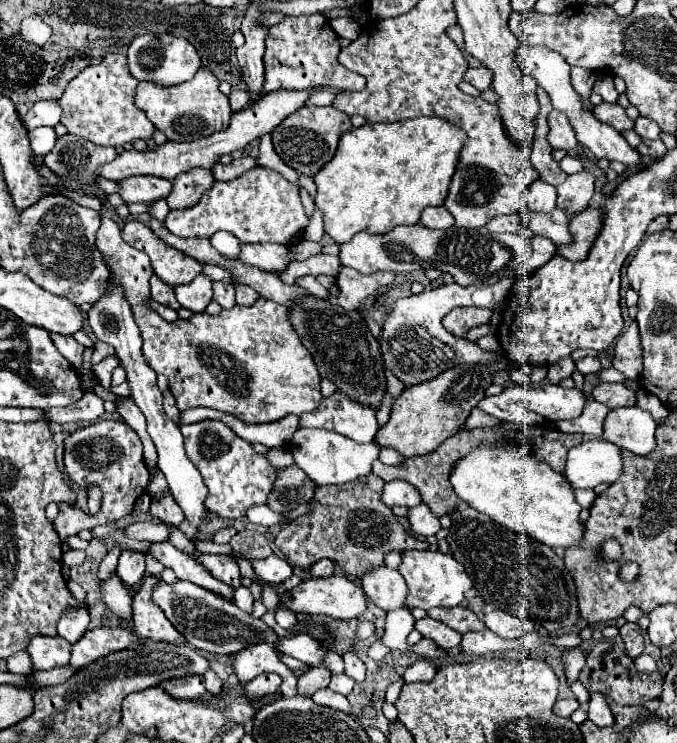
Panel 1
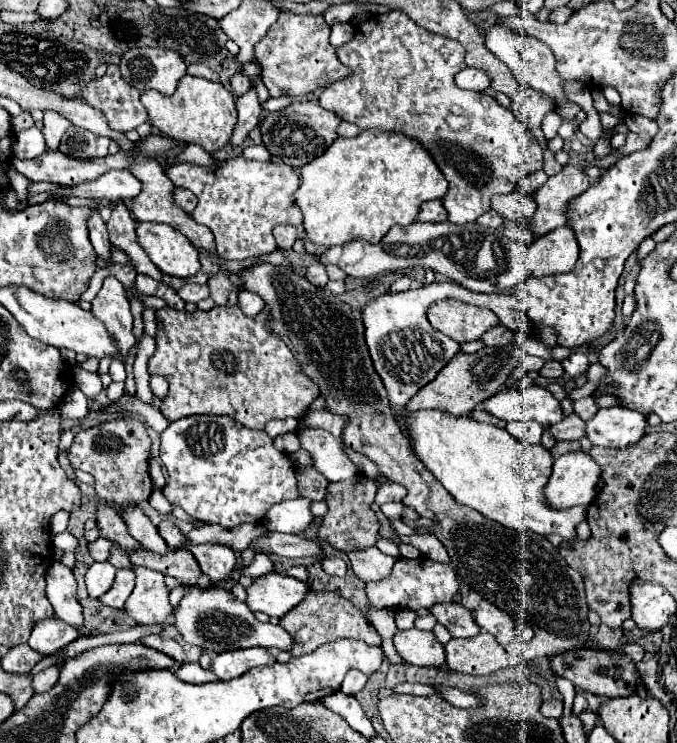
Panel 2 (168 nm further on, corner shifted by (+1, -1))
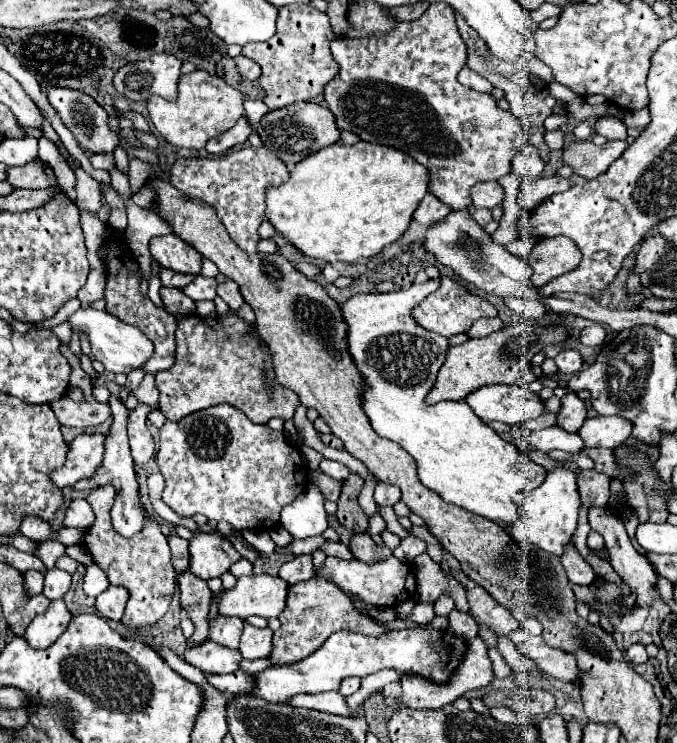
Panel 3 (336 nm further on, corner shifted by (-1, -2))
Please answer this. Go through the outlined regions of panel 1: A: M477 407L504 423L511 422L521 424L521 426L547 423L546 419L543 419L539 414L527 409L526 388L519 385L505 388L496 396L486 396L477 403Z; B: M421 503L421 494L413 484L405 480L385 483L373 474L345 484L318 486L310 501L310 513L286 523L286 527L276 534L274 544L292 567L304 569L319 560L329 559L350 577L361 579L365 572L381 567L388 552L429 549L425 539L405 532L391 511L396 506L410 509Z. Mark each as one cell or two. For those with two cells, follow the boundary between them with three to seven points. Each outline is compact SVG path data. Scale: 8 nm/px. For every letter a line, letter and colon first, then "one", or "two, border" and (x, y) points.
A: one
B: two, border (385, 483), (380, 493), (380, 498), (390, 508)

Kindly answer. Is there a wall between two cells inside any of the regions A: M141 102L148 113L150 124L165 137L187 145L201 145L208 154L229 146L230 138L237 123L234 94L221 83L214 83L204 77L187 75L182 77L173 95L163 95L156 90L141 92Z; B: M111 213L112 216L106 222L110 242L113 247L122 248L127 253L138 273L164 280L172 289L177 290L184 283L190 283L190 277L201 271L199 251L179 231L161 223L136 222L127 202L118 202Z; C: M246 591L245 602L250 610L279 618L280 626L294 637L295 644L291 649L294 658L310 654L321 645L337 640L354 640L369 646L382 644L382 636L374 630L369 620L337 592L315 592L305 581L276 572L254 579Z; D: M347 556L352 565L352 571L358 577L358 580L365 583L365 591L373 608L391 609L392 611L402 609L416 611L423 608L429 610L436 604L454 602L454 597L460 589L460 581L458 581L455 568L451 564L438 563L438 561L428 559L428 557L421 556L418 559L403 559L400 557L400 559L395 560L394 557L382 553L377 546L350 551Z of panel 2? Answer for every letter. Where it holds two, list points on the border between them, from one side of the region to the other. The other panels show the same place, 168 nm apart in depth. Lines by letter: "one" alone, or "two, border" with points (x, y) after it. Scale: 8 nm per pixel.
A: one
B: two, border (136, 222), (134, 230), (135, 240), (149, 260), (165, 274), (178, 278), (189, 277)
C: two, border (310, 589), (300, 604), (292, 607), (279, 618)
D: two, border (395, 560), (387, 576), (381, 580), (365, 584)

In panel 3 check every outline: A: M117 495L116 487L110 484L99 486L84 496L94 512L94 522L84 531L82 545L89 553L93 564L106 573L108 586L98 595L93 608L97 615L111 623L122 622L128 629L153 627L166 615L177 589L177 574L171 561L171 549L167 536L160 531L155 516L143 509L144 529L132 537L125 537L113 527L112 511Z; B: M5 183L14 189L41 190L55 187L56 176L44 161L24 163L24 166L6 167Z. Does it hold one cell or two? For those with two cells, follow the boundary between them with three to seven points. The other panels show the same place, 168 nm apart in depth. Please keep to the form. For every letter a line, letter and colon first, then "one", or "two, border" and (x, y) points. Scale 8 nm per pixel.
A: two, border (111, 585), (122, 586), (127, 591), (127, 600), (124, 603), (121, 620)
B: one

